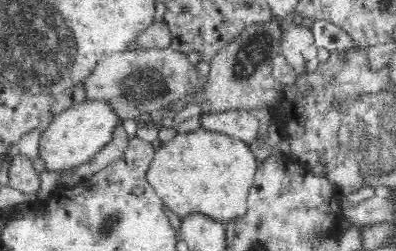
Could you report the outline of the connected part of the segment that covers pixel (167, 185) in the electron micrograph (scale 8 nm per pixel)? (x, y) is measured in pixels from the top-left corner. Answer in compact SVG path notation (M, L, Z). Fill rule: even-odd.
M201 127L183 134L177 133L174 138L162 142L160 149L155 151L145 177L158 198L179 217L192 211L203 212L214 220L228 224L247 213L248 195L254 186L258 163L253 147L247 141Z

